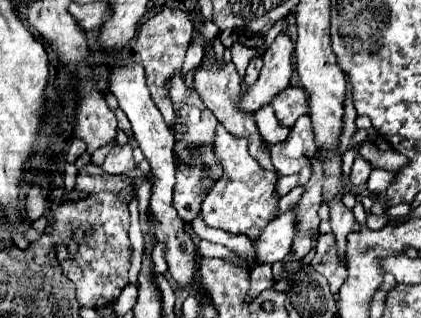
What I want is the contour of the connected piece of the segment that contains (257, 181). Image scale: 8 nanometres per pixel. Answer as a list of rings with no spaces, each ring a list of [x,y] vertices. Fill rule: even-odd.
[[[218,122],[214,137],[214,152],[221,159],[223,175],[216,181],[202,203],[201,214],[209,227],[219,227],[229,233],[245,233],[251,227],[265,229],[279,213],[279,195],[275,191],[277,173],[265,171],[247,151],[245,137],[231,135]]]

